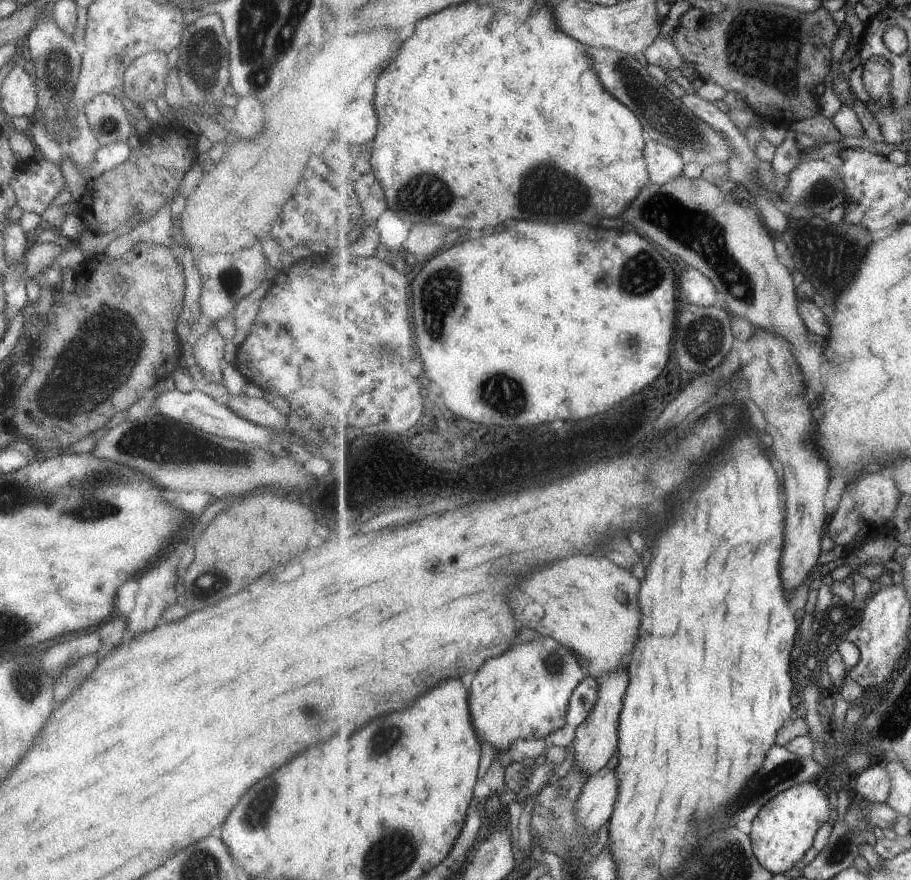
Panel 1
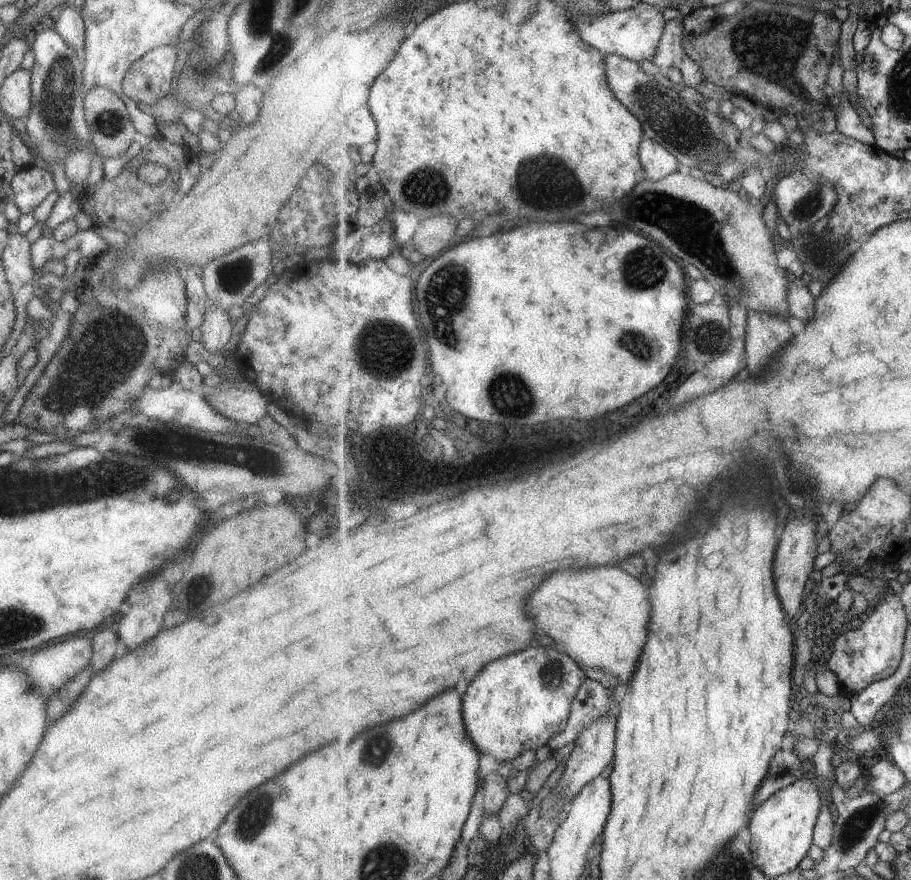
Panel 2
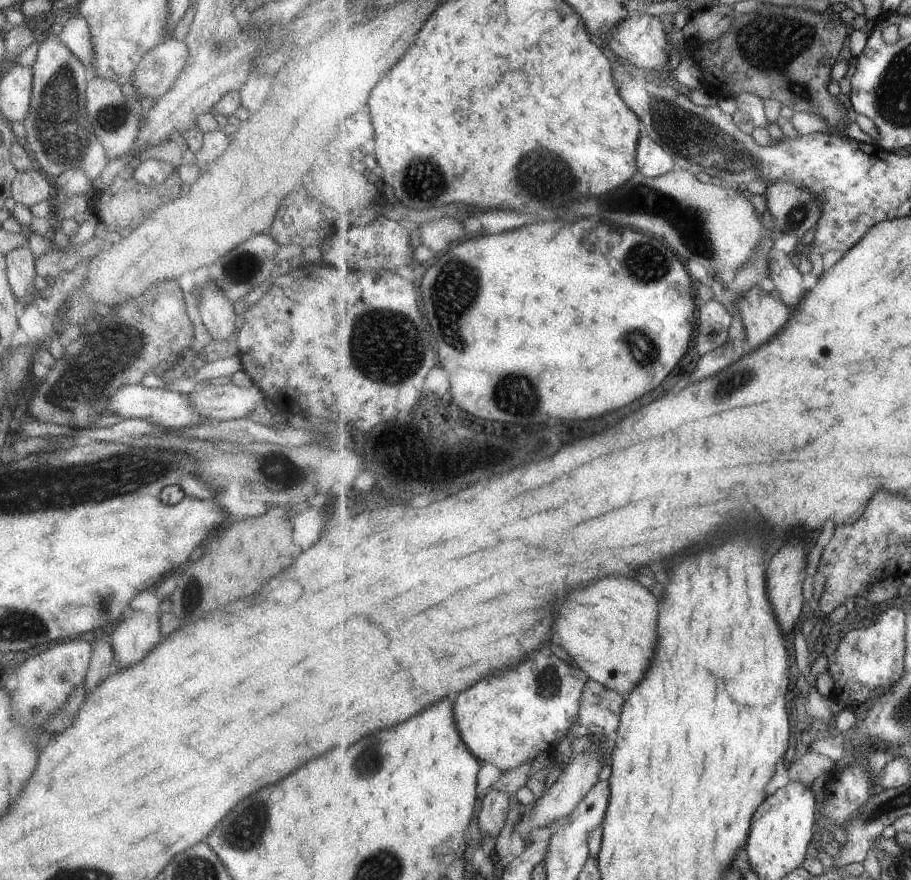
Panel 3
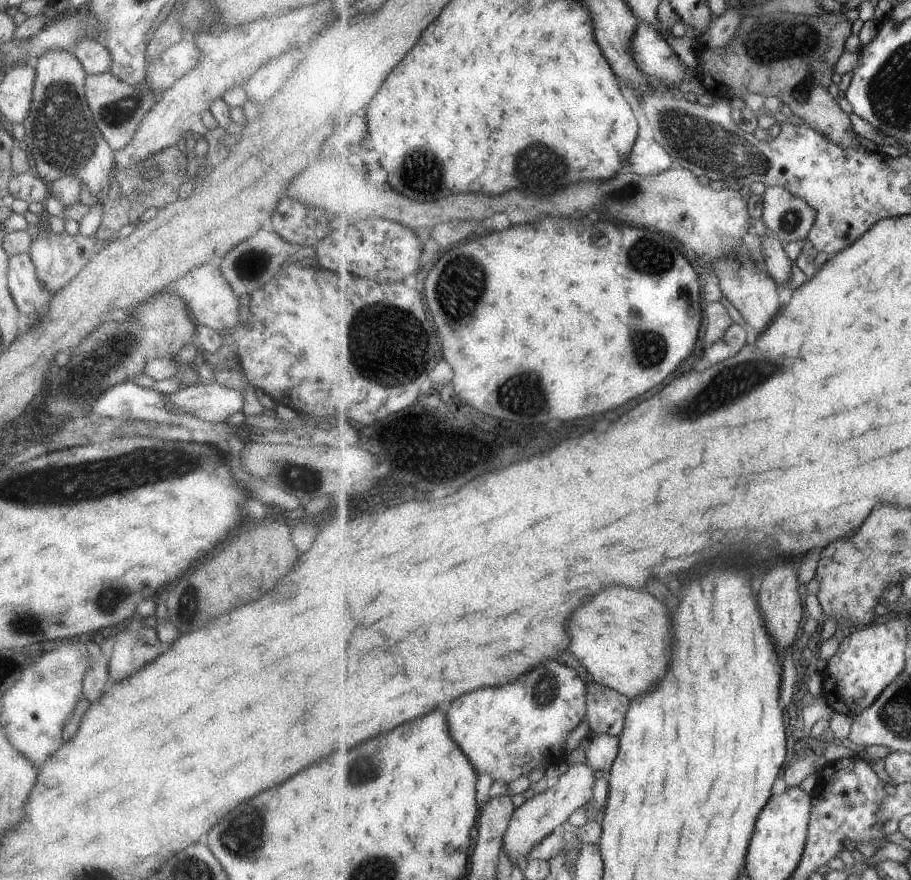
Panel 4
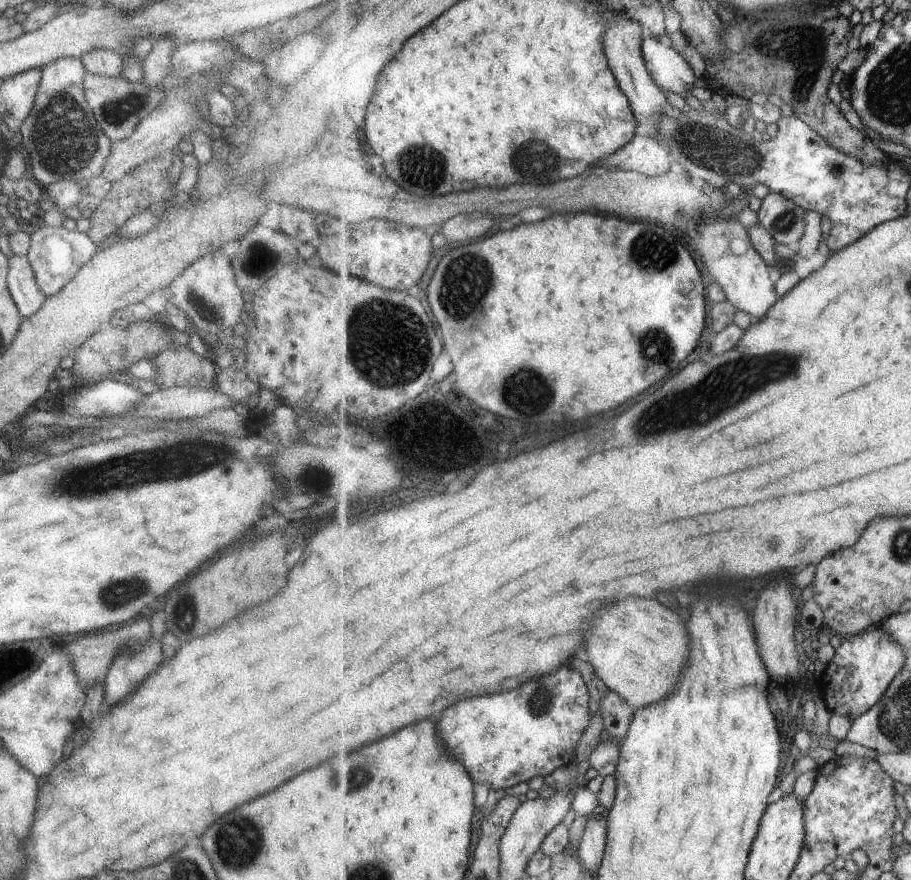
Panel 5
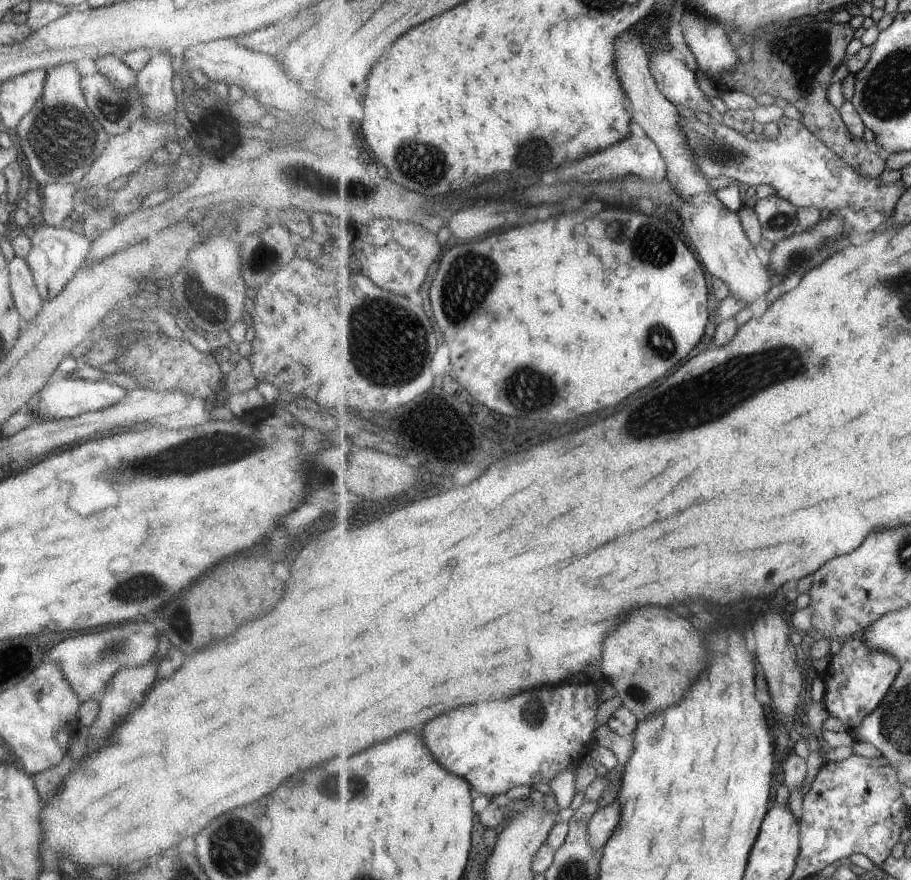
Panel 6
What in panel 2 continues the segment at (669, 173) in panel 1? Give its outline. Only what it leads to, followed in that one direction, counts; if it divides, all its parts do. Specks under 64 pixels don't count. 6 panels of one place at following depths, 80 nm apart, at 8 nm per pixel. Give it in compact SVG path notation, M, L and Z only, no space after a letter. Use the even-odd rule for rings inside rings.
M649 138L642 140L640 159L646 170L646 178L652 181L661 180L673 172L683 170L671 152Z

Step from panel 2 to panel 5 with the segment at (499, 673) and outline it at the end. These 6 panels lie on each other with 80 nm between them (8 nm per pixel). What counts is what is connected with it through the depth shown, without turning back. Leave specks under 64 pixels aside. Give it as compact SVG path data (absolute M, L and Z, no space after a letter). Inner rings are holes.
M567 666L567 668L561 668L559 672L555 672L555 676L543 676L543 680L535 680L535 682L525 684L523 688L513 690L513 692L491 694L491 696L483 696L483 698L463 700L463 704L455 704L455 708L447 708L447 712L443 714L443 718L437 722L437 728L439 728L439 734L441 734L442 744L455 759L462 763L462 766L477 784L487 783L490 785L489 790L502 791L521 783L527 783L529 780L533 780L535 776L549 776L557 768L563 768L563 766L572 763L574 756L577 756L577 748L581 744L581 738L583 738L583 734L587 732L587 728L591 724L591 709L596 707L595 701L597 699L591 696L591 688L587 688L581 672Z

